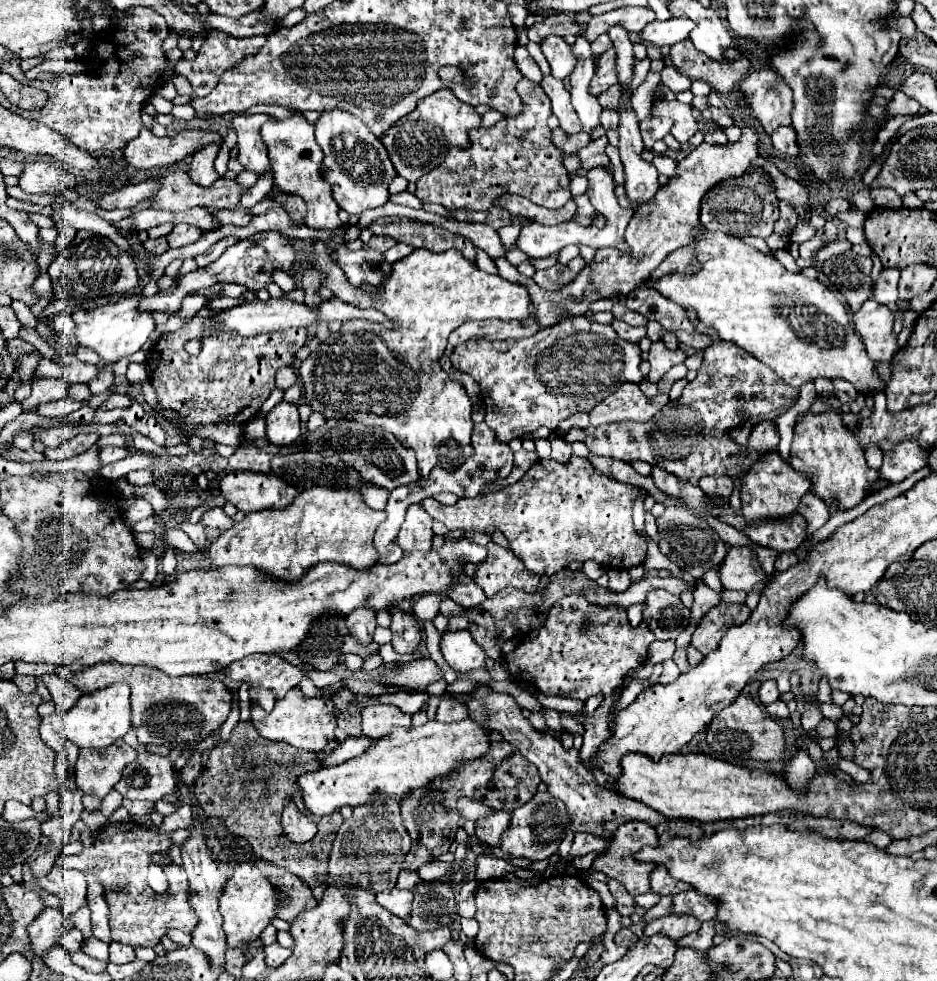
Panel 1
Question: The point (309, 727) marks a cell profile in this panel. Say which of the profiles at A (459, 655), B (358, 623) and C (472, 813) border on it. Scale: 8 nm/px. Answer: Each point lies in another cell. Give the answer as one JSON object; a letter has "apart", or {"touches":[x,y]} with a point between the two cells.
{"A":"apart","B":"apart","C":"apart"}

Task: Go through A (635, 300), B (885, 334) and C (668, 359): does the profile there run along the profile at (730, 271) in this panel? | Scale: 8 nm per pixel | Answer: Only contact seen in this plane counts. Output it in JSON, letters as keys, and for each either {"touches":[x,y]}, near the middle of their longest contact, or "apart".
{"A":{"touches":[666,297]},"B":{"touches":[861,340]},"C":"apart"}

